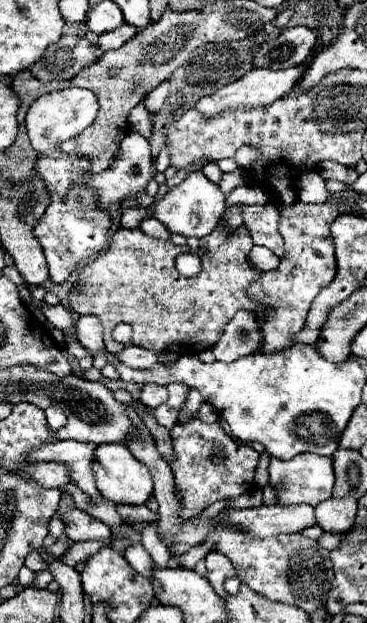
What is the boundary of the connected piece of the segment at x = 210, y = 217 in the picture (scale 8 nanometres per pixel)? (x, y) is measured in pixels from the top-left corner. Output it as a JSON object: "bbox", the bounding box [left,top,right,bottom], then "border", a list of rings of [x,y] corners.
{"bbox":[120,172,226,238],"border":[[[190,172],[186,176],[186,180],[182,184],[178,184],[174,190],[166,192],[166,196],[156,206],[126,210],[120,218],[120,226],[122,228],[136,228],[140,224],[140,220],[144,220],[146,216],[152,216],[152,218],[160,220],[170,232],[202,238],[216,228],[224,210],[226,210],[226,196],[220,192],[220,186],[210,182],[202,172]]]}

